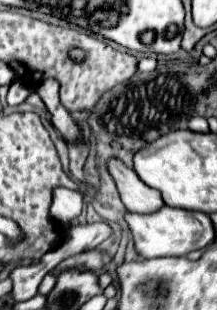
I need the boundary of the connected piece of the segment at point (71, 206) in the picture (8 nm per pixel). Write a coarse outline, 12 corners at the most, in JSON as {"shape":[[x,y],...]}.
{"shape":[[54,190],[50,217],[66,225],[82,213],[84,193]]}

